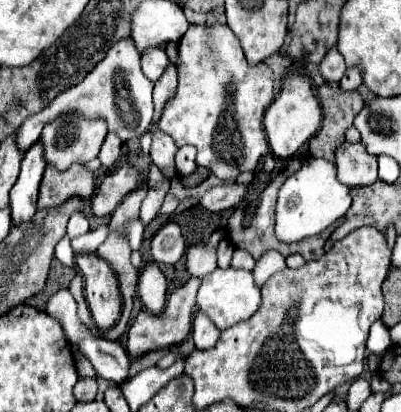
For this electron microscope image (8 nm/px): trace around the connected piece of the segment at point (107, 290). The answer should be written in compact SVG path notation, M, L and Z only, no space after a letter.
M94 253L82 255L78 271L86 283L86 301L90 313L96 315L96 325L112 327L120 319L122 311L122 295L116 273Z

